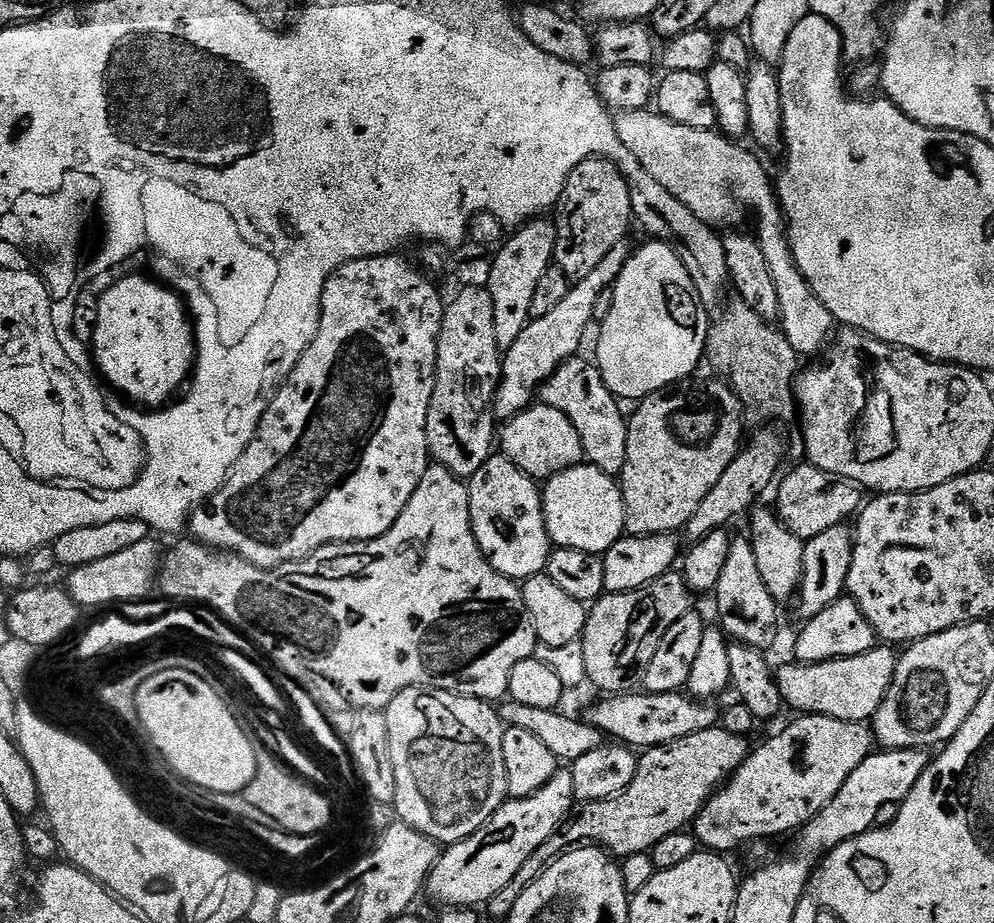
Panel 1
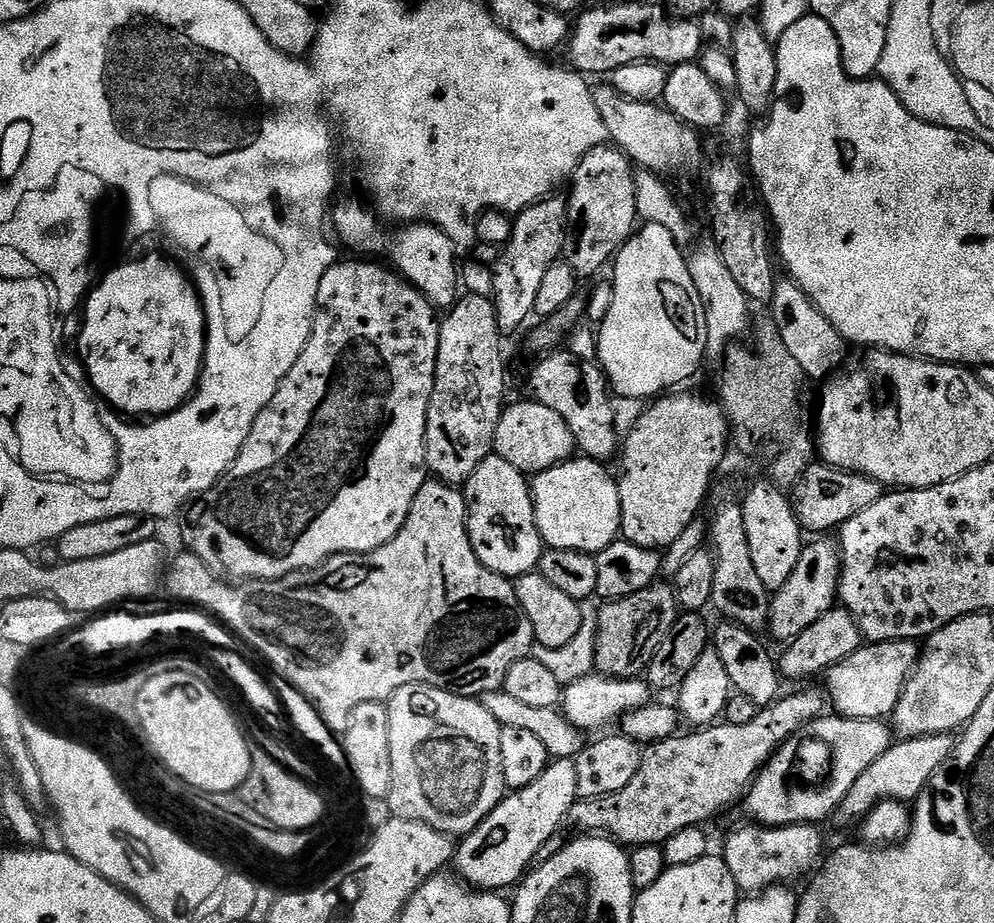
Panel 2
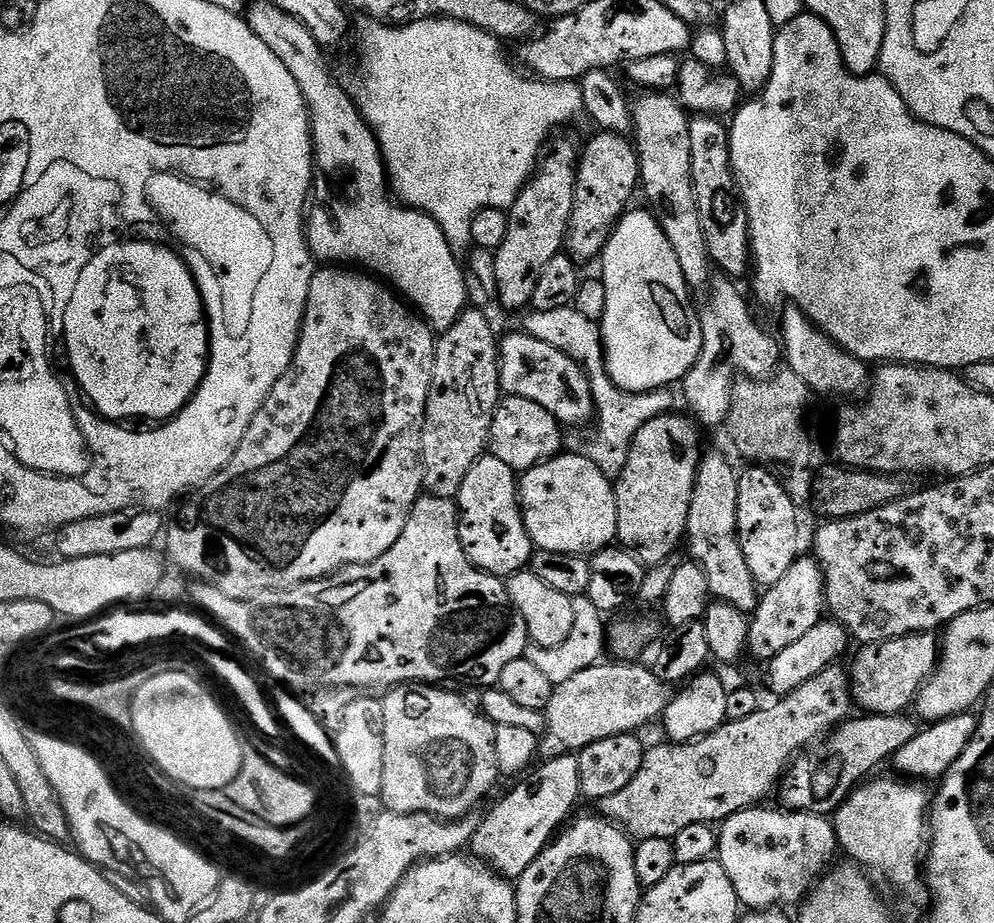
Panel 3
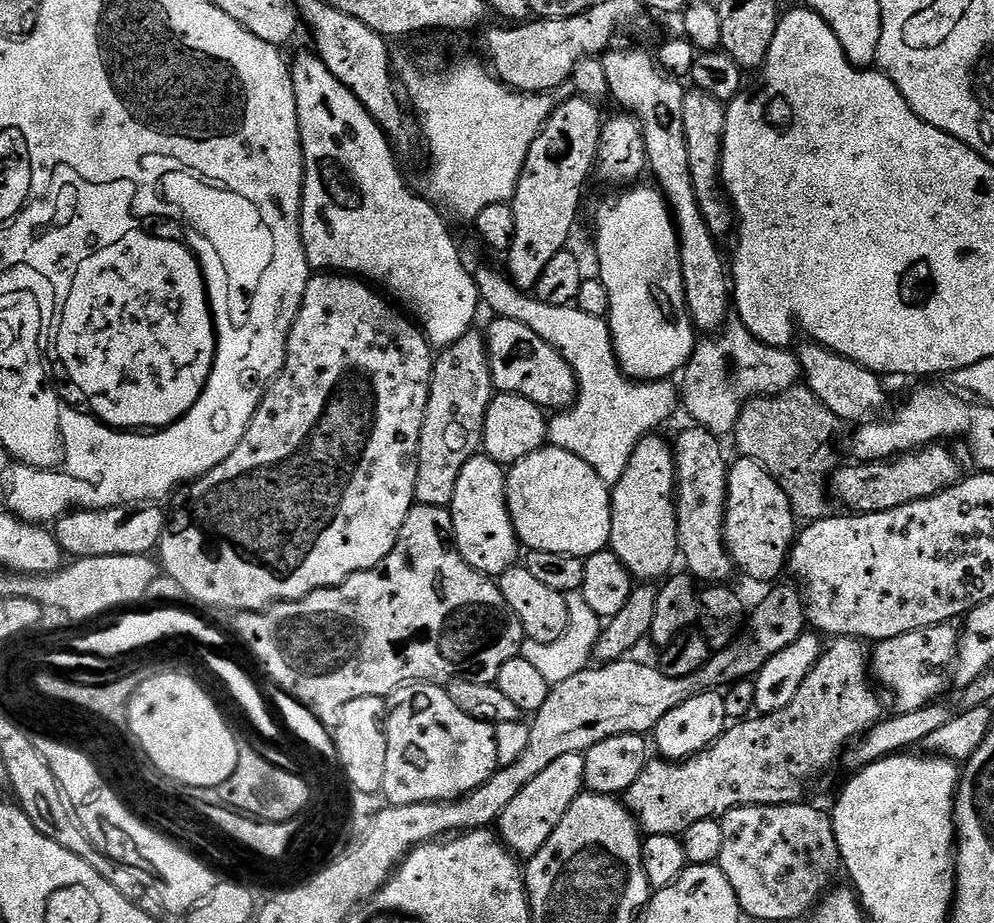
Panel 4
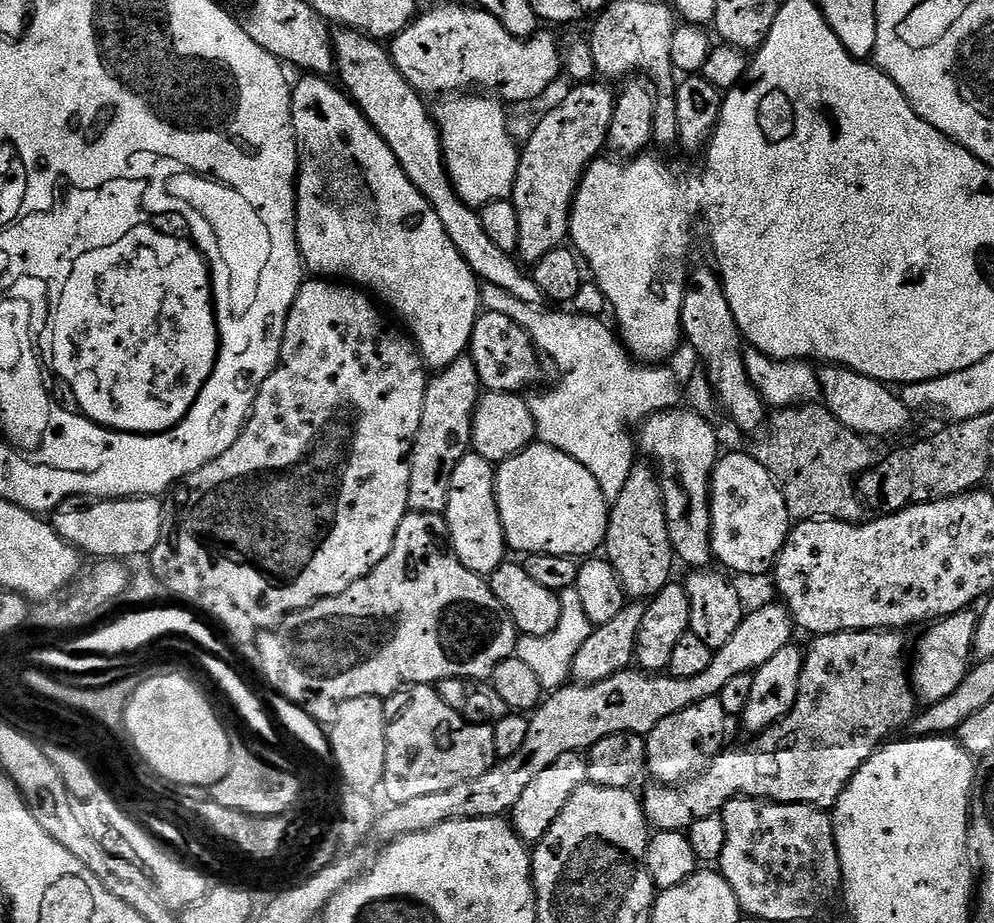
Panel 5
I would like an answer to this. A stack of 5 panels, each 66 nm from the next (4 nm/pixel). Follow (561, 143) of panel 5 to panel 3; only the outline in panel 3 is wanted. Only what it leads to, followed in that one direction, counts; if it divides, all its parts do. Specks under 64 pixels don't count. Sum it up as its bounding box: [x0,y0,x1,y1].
[494,144,578,309]

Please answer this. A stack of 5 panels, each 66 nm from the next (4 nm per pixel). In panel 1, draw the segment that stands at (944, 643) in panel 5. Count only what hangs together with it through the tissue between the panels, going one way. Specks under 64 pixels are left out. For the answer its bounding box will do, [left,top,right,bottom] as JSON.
[774,646,898,724]

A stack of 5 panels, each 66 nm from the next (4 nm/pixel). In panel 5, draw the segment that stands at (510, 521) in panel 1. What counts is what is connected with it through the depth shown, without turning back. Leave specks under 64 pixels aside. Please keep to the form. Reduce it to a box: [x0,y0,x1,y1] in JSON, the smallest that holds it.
[446,450,509,578]

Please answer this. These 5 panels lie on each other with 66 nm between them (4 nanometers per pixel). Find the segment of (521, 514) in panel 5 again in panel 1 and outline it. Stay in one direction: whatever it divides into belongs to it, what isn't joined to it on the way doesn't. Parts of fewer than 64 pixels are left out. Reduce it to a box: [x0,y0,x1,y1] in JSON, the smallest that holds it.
[542,462,624,554]

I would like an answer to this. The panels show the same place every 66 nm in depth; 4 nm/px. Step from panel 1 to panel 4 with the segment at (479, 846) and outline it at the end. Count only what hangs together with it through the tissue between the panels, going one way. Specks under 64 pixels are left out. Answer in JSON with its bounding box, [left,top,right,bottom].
[498,753,585,858]

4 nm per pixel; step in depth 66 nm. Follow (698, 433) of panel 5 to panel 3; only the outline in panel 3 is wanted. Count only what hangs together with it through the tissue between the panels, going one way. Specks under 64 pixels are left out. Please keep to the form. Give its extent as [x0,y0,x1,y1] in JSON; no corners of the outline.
[686,451,762,614]

